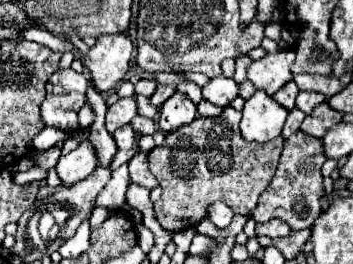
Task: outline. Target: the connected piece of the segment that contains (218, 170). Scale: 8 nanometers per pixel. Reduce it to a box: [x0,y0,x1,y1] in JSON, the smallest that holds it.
[148,106,284,232]

